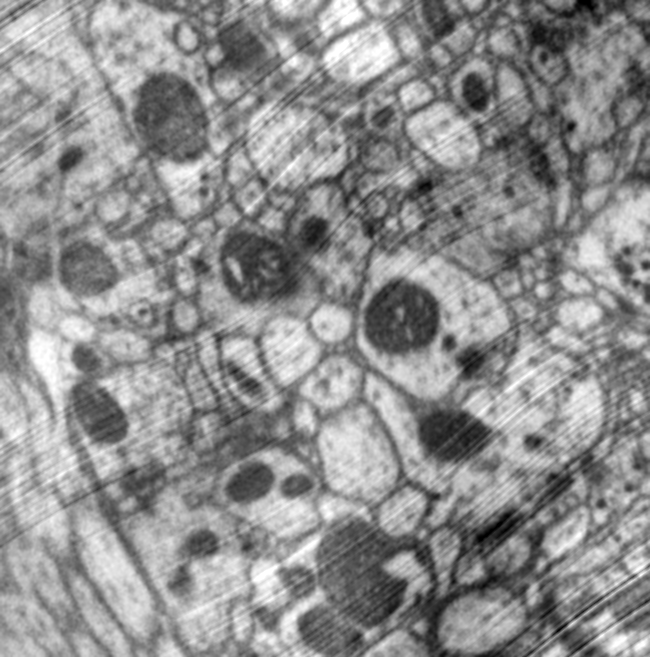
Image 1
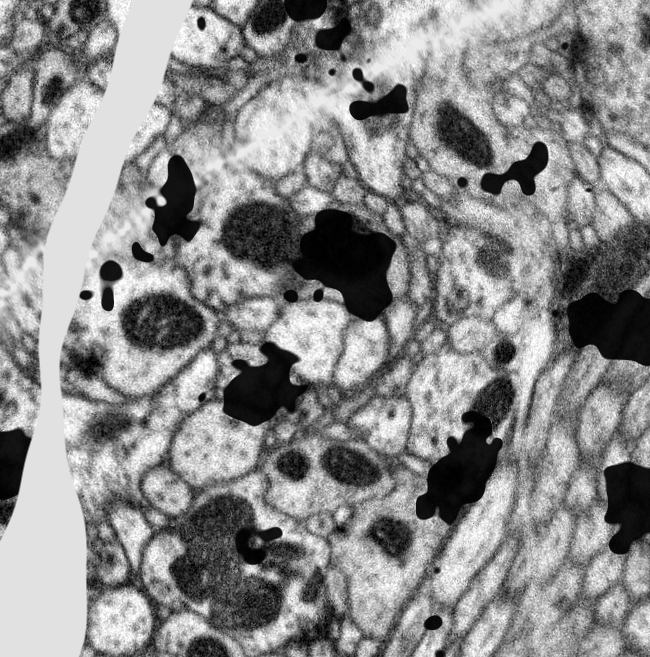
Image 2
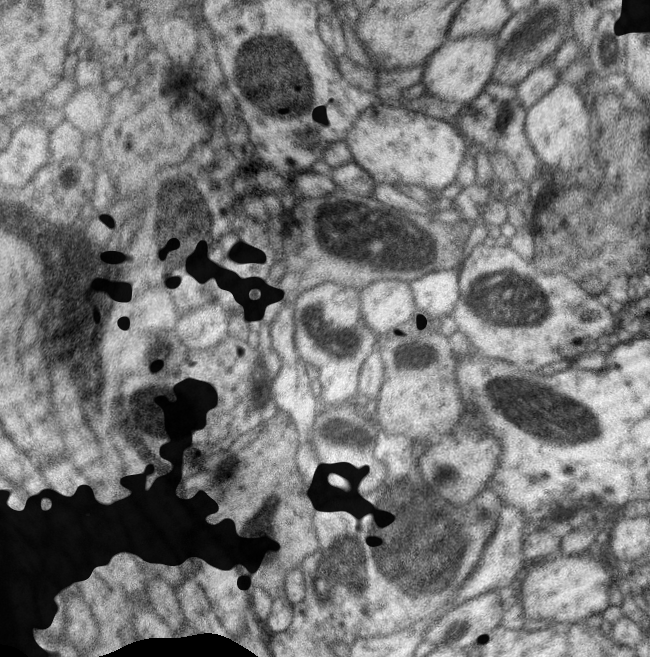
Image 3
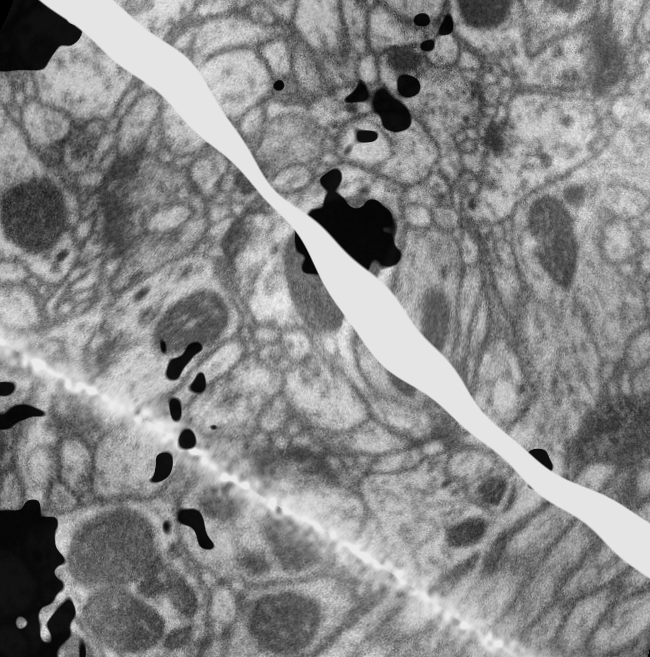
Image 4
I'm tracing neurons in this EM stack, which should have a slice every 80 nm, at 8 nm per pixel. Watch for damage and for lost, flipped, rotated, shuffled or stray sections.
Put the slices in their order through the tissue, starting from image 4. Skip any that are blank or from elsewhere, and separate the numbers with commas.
4, 2, 1, 3

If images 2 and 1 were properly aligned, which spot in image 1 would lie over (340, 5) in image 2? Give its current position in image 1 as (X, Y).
(221, 27)

